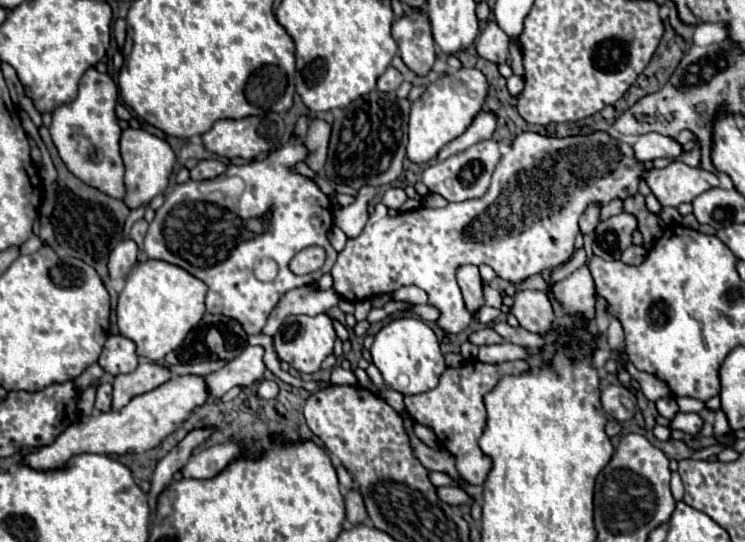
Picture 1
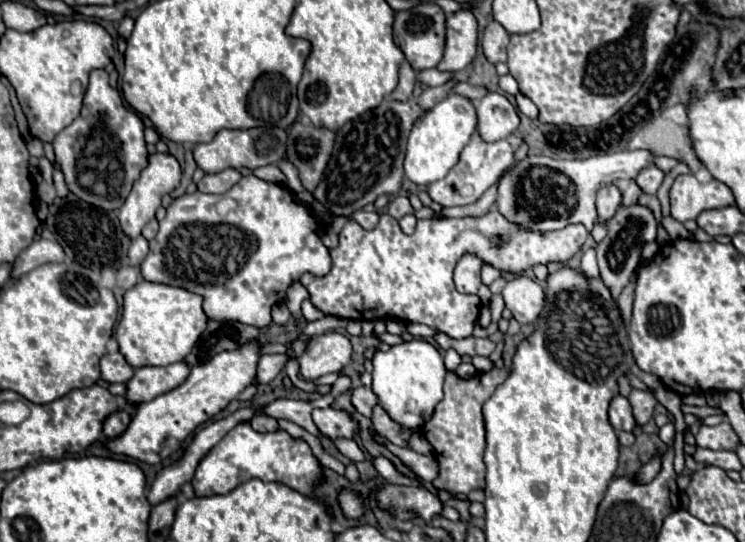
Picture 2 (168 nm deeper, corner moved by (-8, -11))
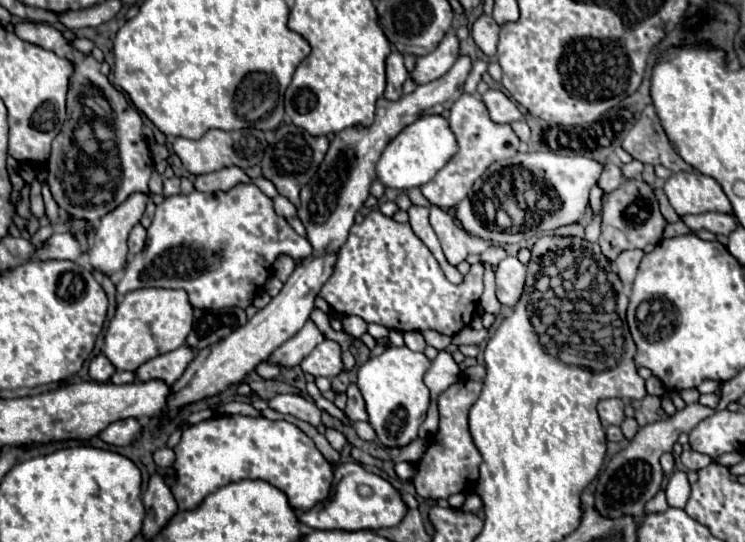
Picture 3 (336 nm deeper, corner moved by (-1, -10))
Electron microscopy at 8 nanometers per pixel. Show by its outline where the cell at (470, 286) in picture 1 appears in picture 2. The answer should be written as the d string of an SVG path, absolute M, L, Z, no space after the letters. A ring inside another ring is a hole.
M462 255L462 259L454 267L454 283L462 293L476 293L480 287L480 267L482 261L476 255Z

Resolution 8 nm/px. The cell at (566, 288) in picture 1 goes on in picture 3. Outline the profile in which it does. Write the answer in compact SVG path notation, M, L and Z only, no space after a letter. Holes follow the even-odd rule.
M593 216L591 224L585 228L585 240L587 242L597 242L597 238L599 238L599 224L601 224L601 216Z

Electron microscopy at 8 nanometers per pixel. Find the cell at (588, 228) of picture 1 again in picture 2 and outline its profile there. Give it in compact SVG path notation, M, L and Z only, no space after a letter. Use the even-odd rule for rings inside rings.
M608 183L598 191L596 197L596 209L598 209L598 221L606 223L622 205L622 193L616 183Z

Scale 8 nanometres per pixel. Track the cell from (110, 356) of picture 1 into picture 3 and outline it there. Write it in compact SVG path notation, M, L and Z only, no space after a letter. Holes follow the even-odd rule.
M97 354L91 360L91 364L89 364L89 376L95 382L109 382L113 374L115 374L115 366L109 362L109 358L105 354Z

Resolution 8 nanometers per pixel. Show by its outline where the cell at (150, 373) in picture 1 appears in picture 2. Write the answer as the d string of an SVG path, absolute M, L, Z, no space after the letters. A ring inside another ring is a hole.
M178 361L166 367L140 367L128 381L126 399L130 403L146 403L162 393L168 393L182 385L190 373L186 361Z

